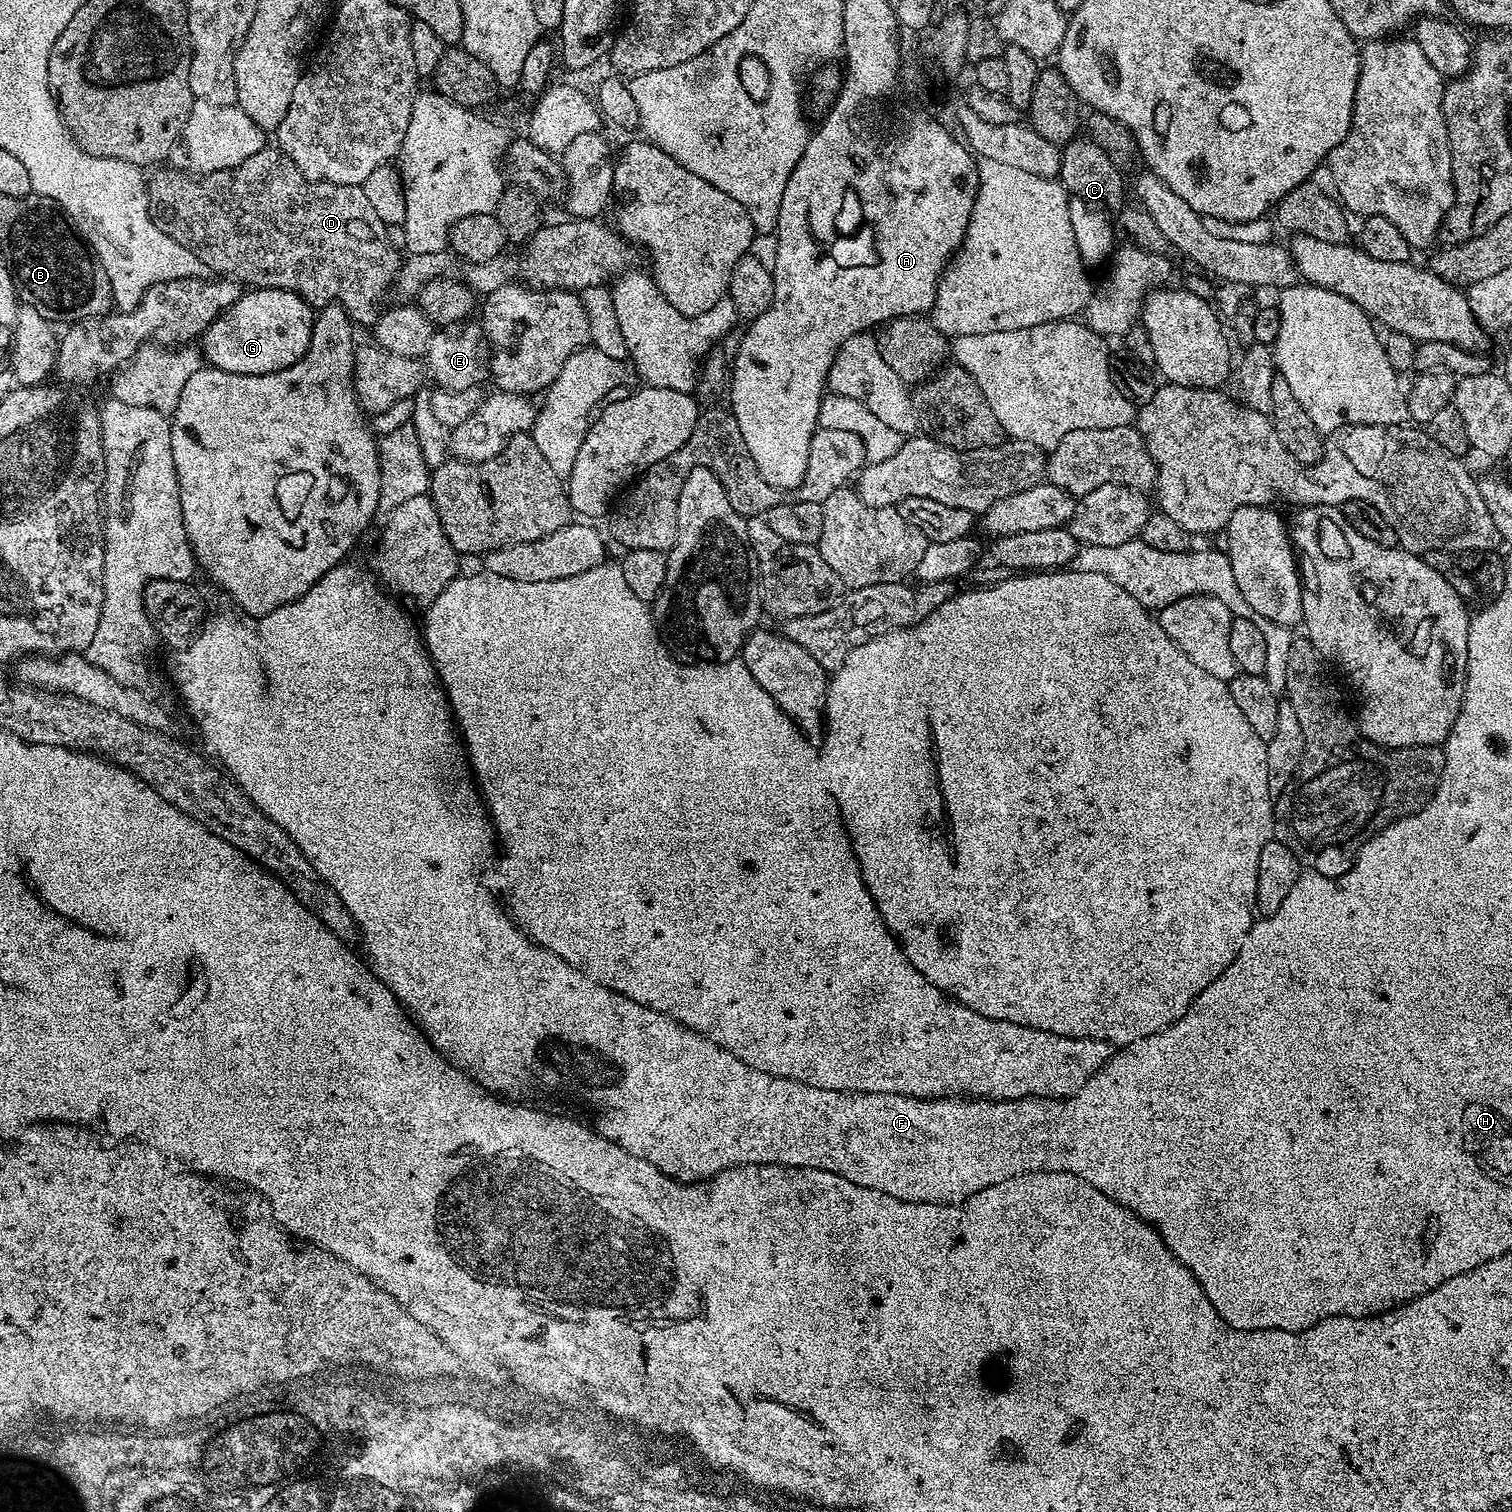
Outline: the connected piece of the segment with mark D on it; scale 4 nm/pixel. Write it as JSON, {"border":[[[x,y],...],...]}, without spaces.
{"border":[[[265,146],[262,150],[258,150],[258,154],[250,154],[233,168],[223,168],[217,172],[205,172],[192,176],[187,176],[184,172],[156,172],[150,176],[148,180],[148,213],[154,226],[158,226],[158,230],[162,230],[162,234],[170,234],[170,238],[174,238],[174,242],[186,246],[186,250],[190,250],[204,263],[205,269],[209,273],[220,278],[235,280],[241,286],[290,290],[301,296],[316,310],[325,308],[328,304],[341,304],[348,317],[353,321],[361,320],[368,326],[375,325],[376,319],[380,317],[382,305],[385,303],[385,301],[383,302],[384,295],[386,297],[389,295],[392,282],[396,279],[396,272],[400,269],[402,256],[390,244],[389,225],[384,224],[378,218],[377,213],[370,206],[369,199],[363,193],[361,185],[327,184],[321,180],[308,180],[300,173],[298,166],[294,166],[294,162],[290,162],[290,158],[286,158],[286,154],[276,146]]]}

